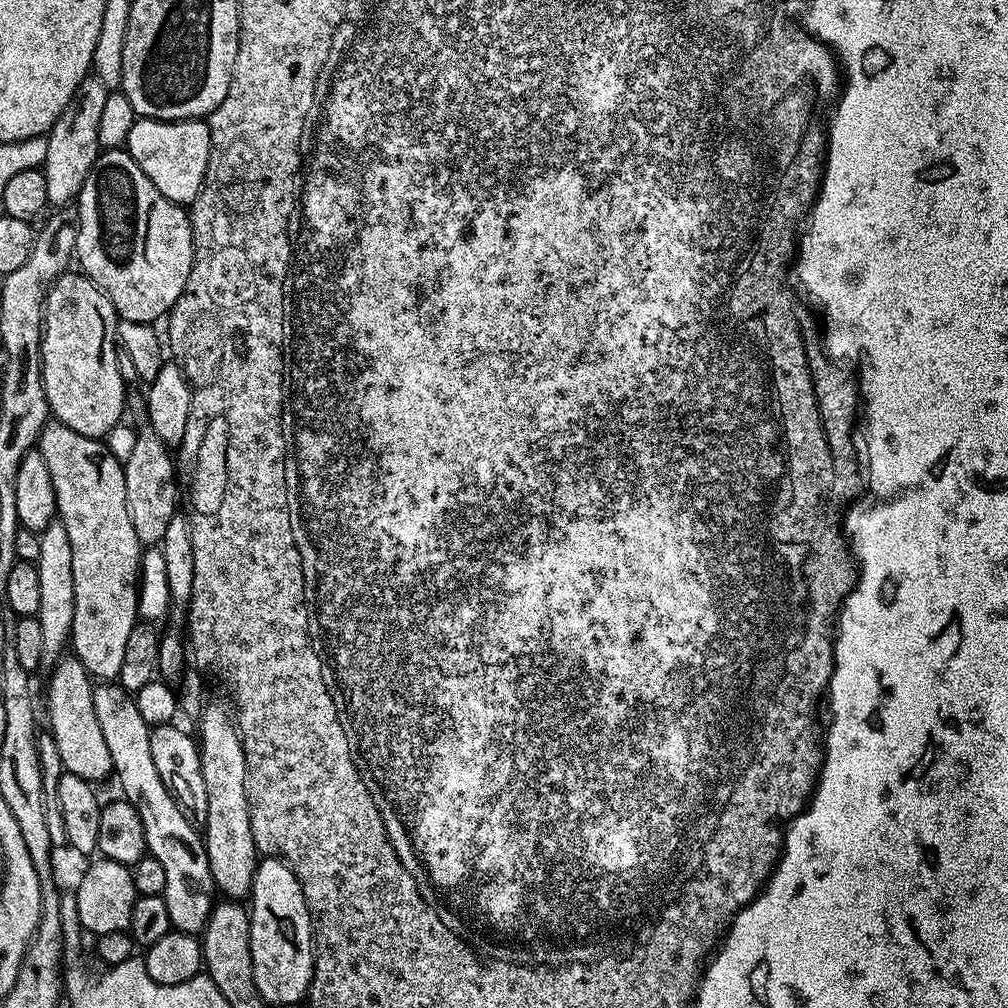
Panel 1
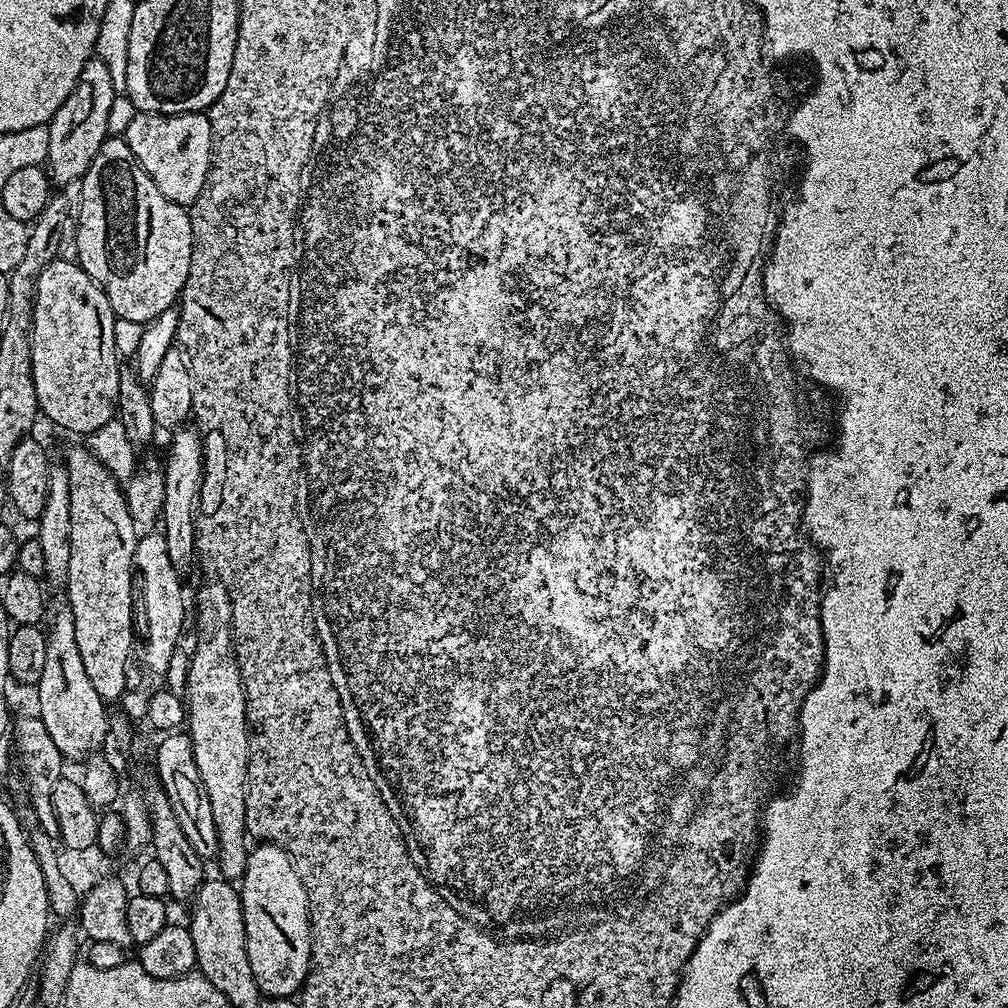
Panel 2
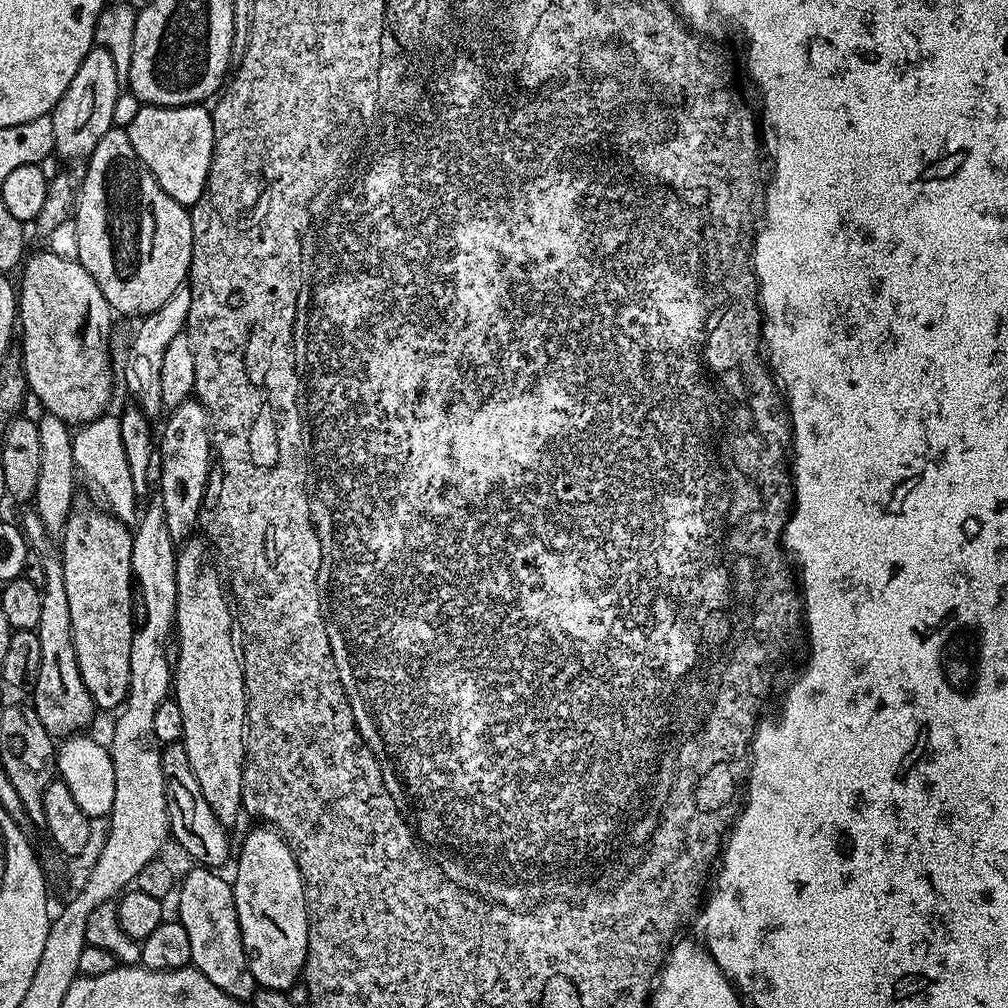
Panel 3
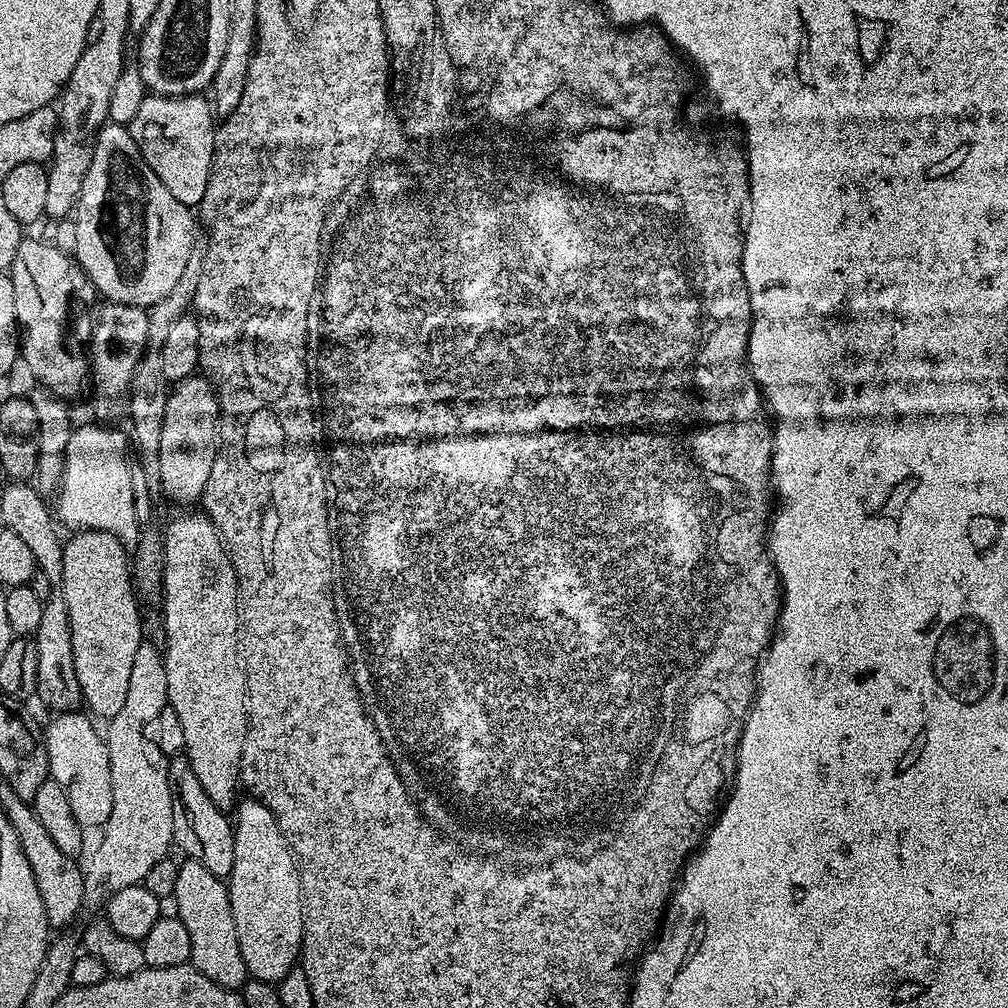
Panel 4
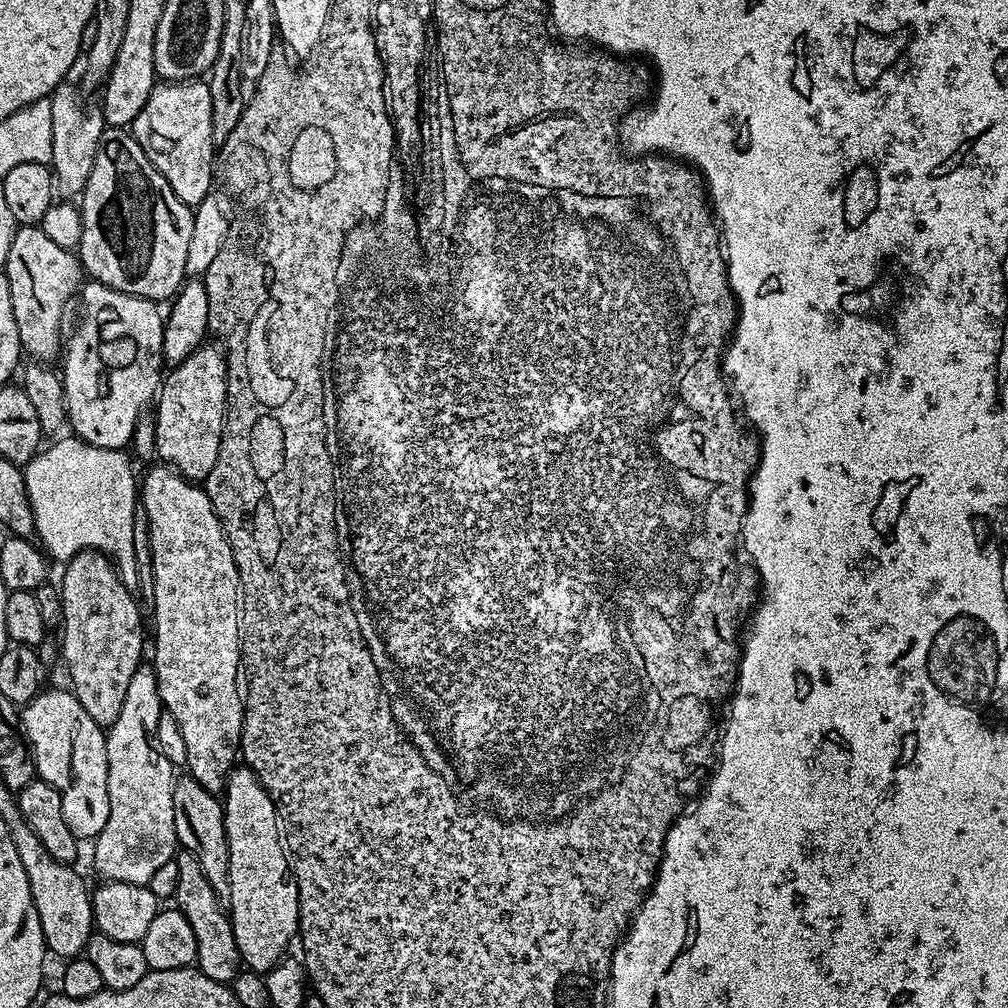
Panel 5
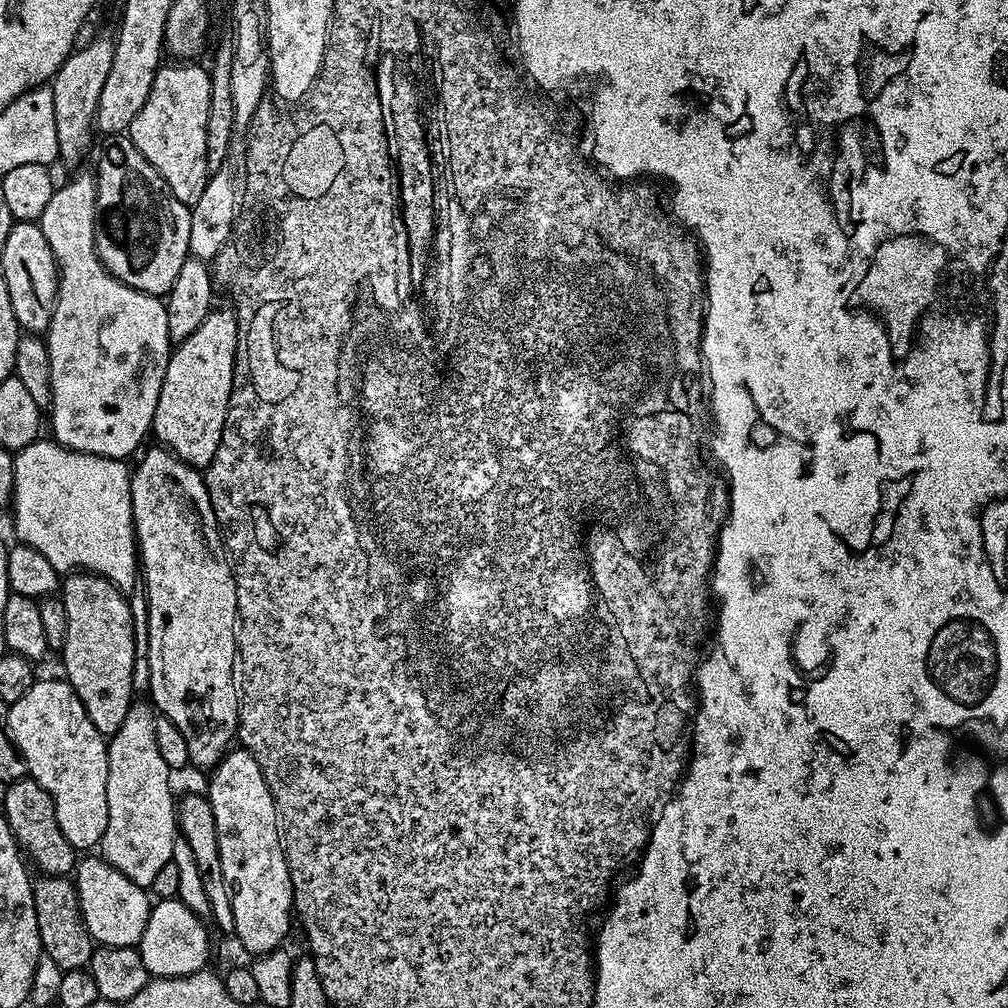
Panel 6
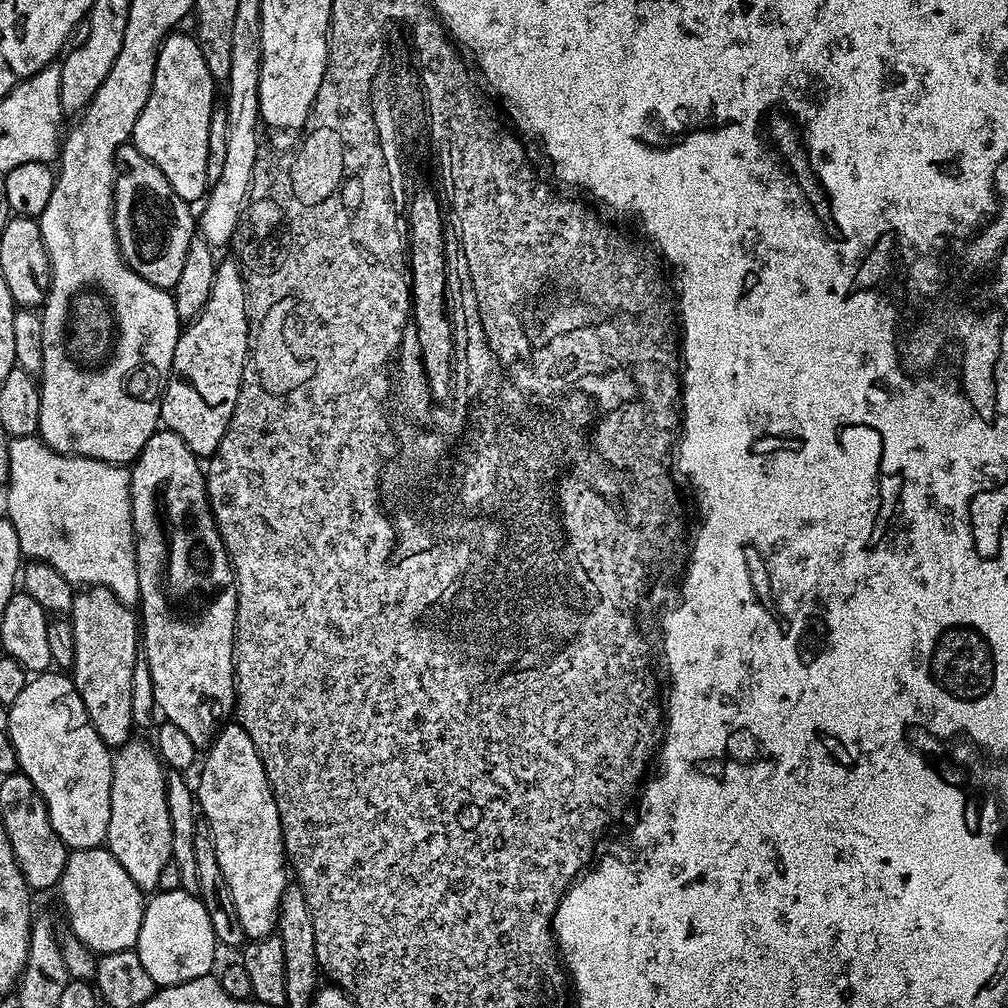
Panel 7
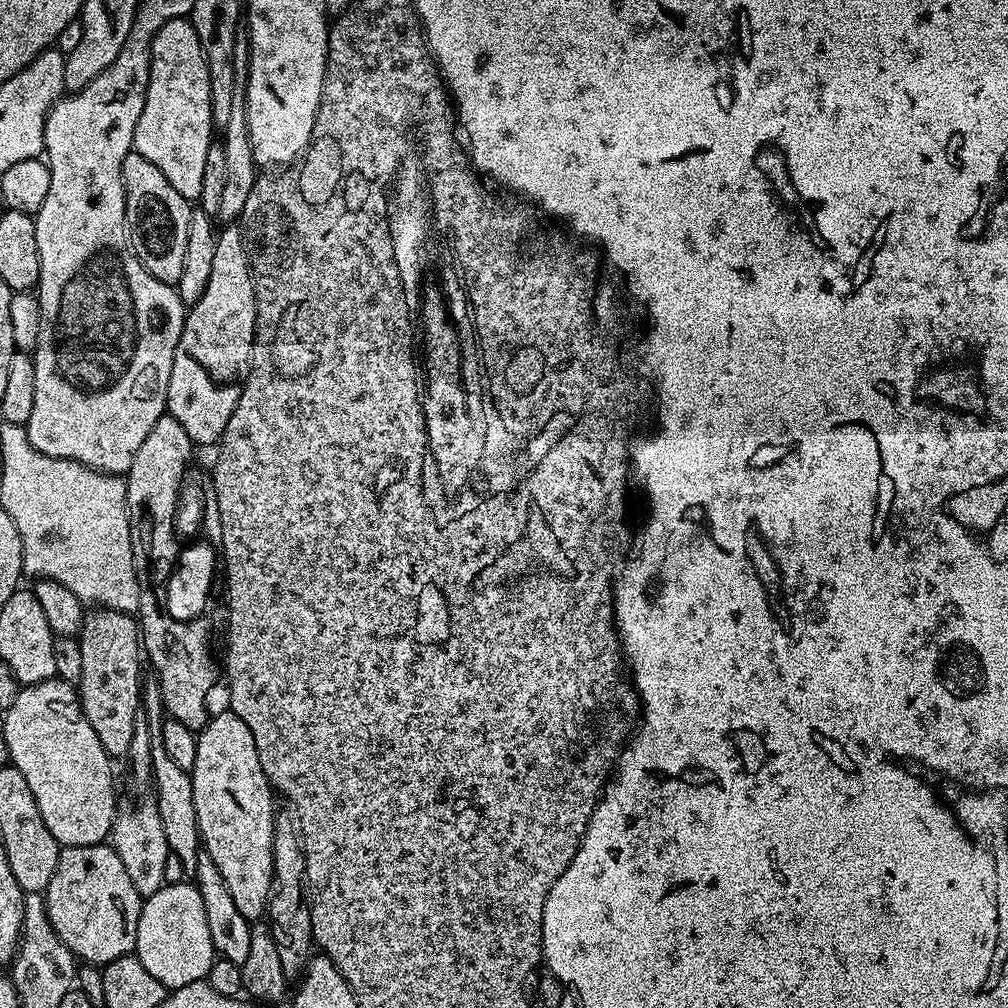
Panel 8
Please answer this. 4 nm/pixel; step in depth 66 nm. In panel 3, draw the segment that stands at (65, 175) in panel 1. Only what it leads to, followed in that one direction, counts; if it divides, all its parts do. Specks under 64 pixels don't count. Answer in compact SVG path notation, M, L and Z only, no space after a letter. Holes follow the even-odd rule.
M94 46L82 58L82 66L74 74L70 86L66 86L66 94L52 109L50 115L54 122L55 155L61 156L64 162L84 162L91 156L94 146L114 127L114 102L122 94L122 86L118 82L118 72L114 66L114 58L110 58L110 50Z

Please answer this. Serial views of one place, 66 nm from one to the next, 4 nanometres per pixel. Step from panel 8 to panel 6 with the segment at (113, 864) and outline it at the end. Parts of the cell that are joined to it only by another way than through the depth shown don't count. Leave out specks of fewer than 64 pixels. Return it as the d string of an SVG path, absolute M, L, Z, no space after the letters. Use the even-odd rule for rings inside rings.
M96 854L86 857L85 860L83 857L77 863L74 869L74 883L84 925L97 945L127 948L139 945L150 911L150 896L145 889L130 882L126 874L122 874Z

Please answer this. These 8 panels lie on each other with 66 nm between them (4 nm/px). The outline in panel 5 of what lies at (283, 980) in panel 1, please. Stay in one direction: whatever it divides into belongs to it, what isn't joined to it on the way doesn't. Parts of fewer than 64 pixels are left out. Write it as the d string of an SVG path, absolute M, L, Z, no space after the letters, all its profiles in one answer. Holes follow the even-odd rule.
M237 766L228 775L228 786L222 793L224 805L224 829L226 842L230 850L230 870L228 881L231 882L230 898L226 901L232 917L234 942L240 951L240 958L245 969L265 974L289 951L288 943L295 941L300 926L300 899L298 886L288 868L288 856L284 853L284 842L280 839L280 826L276 815L276 804L270 794L260 785L260 779L247 766Z

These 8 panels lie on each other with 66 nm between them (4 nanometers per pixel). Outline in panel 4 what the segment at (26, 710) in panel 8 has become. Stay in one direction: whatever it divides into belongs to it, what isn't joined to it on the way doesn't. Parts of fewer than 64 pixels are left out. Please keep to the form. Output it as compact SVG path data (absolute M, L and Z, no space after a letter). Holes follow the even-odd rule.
M83 711L62 712L51 717L48 729L42 732L44 748L48 752L48 771L51 779L57 780L70 798L70 810L85 830L99 829L110 818L112 787L110 786L110 762L105 737L96 733Z

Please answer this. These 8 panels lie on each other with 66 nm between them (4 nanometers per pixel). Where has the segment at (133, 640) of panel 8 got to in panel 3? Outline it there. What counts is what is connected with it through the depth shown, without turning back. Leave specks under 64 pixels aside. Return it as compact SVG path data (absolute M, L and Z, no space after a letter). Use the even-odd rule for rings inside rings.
M77 507L73 511L64 527L62 533L64 548L61 547L59 553L62 560L62 574L66 582L66 598L70 602L74 650L78 654L78 670L82 674L82 682L86 682L86 690L90 690L90 698L97 709L116 710L127 700L130 682L130 642L134 631L134 620L132 624L134 581L130 566L132 532L123 521L111 514L105 514L99 507L96 508Z

